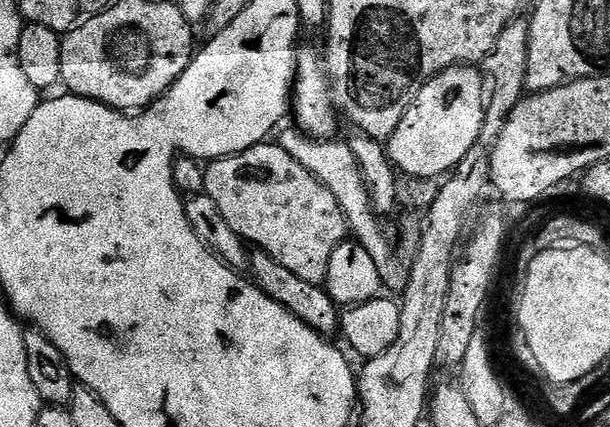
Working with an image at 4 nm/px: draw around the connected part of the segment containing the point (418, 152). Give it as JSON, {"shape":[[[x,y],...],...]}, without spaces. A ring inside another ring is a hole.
{"shape":[[[469,64],[466,66],[451,66],[448,70],[441,70],[436,77],[424,85],[422,92],[418,92],[418,96],[410,104],[408,111],[402,116],[402,124],[398,124],[398,128],[394,128],[391,138],[387,139],[386,149],[388,151],[388,159],[392,162],[393,167],[401,175],[410,177],[437,178],[447,175],[449,172],[456,169],[456,166],[462,160],[462,156],[466,156],[466,152],[470,152],[470,148],[474,148],[474,144],[478,140],[478,136],[482,132],[482,124],[484,123],[484,108],[486,105],[486,78],[483,73],[475,65]]]}

